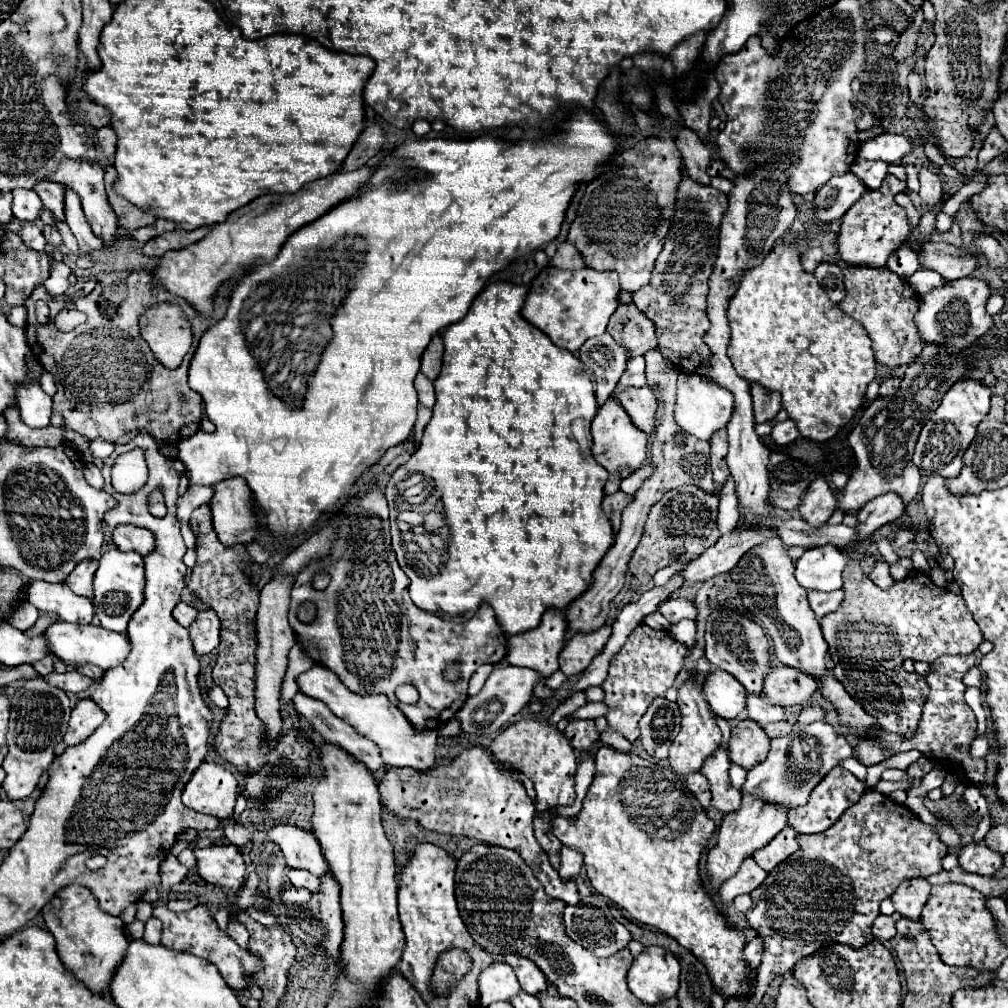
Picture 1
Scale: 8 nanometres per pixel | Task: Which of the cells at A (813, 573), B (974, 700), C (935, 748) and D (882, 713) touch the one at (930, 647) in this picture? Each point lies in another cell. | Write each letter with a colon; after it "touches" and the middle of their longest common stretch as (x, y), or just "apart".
A: touches (842, 573)
B: apart
C: touches (949, 654)
D: touches (868, 666)

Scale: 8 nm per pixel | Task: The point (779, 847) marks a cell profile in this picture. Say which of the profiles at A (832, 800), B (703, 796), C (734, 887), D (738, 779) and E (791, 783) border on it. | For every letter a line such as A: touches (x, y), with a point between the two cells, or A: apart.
A: touches (792, 828)
B: apart
C: touches (758, 865)
D: apart
E: apart

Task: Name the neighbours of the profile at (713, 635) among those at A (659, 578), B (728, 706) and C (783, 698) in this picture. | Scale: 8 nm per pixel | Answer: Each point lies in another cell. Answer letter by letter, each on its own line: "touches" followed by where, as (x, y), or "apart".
A: apart
B: touches (733, 677)
C: touches (763, 679)

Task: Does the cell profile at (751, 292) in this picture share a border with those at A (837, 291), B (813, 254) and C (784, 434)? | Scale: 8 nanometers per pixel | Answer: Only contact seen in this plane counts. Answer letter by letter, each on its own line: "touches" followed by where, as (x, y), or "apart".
A: touches (823, 289)
B: touches (803, 267)
C: touches (795, 425)

